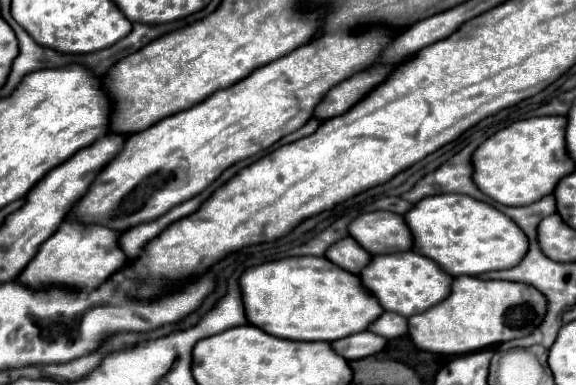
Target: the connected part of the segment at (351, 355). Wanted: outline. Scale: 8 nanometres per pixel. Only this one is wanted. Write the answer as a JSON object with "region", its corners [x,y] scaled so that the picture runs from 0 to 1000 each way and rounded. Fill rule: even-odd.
{"region":[[[642,857],[576,888],[576,904],[601,935],[639,930],[639,925],[625,925],[625,919],[656,919],[667,909],[667,899],[670,899],[670,878],[663,878]]]}

